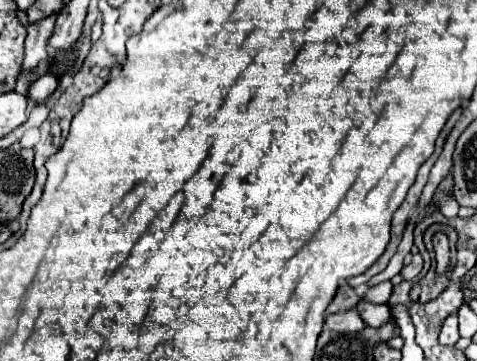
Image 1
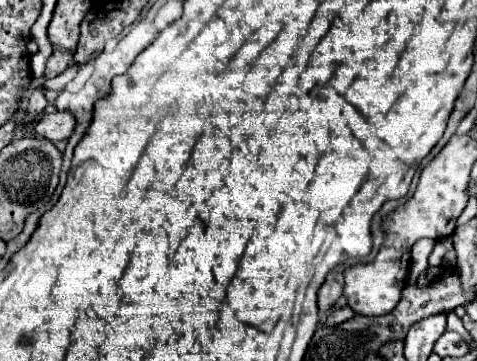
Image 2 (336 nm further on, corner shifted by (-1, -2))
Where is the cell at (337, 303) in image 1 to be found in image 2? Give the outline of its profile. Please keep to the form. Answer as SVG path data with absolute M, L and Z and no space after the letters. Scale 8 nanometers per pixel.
M327 278L319 290L319 300L317 300L317 306L321 312L333 308L333 304L341 298L343 294L343 284L333 280L333 278Z

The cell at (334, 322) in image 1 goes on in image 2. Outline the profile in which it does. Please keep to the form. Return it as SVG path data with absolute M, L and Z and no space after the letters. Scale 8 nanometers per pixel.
M343 306L343 308L335 308L331 310L331 314L327 316L327 326L335 326L335 324L341 324L345 320L351 320L355 316L355 312L351 312L349 306Z

